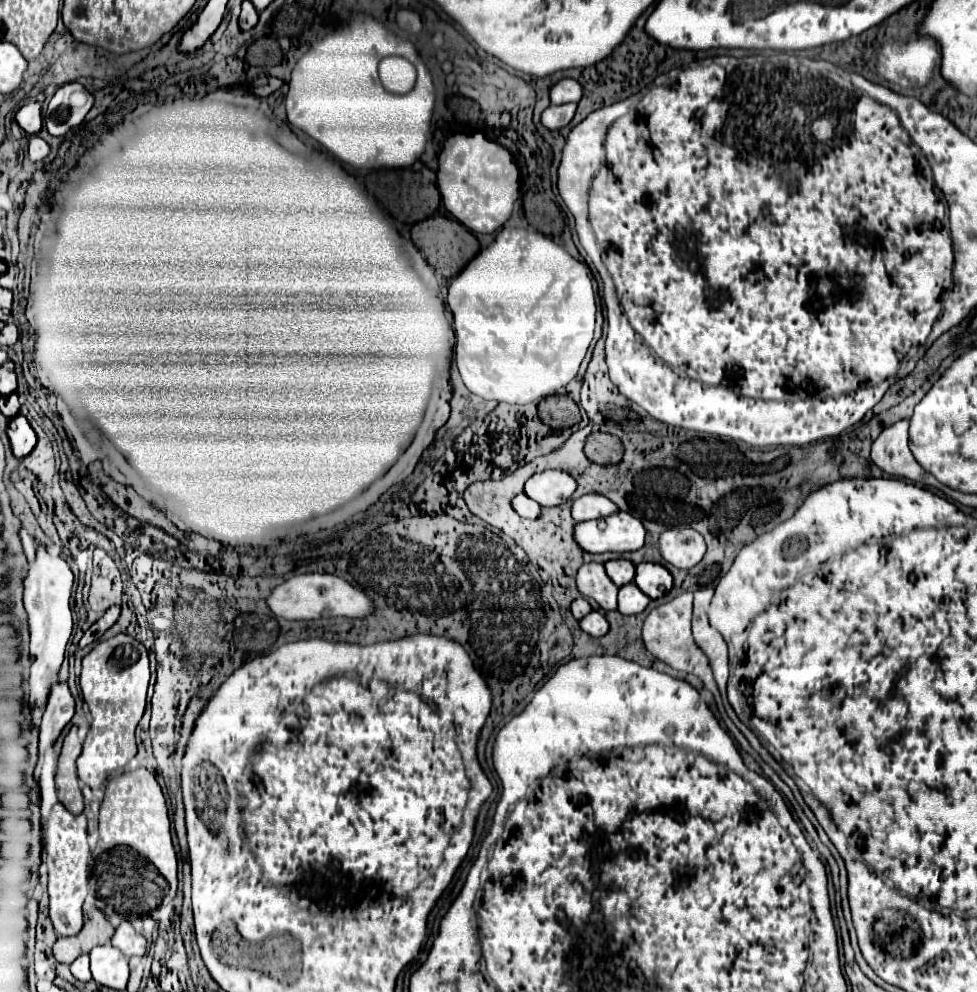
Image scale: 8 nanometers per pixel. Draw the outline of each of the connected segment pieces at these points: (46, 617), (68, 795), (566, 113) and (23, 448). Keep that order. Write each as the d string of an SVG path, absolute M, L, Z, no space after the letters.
M40 547L36 561L30 563L28 577L24 579L24 607L30 623L30 657L32 657L30 679L28 679L30 685L28 703L38 713L42 713L46 705L50 685L56 681L56 673L64 661L66 643L72 633L72 609L70 609L72 583L74 575L68 563L58 553L50 553L48 549Z
M72 727L64 737L62 751L58 757L58 769L54 775L58 801L74 815L84 811L84 799L78 787L78 775L76 775L76 759L80 755L80 749L82 749L82 743L78 739L78 727Z
M564 103L564 105L550 105L548 109L544 109L542 113L542 125L546 129L562 129L566 127L572 117L574 117L576 105L574 103Z
M24 415L14 417L14 421L10 421L6 433L8 433L8 437L10 437L14 455L16 455L18 459L26 457L26 455L32 453L32 449L36 447L36 433L34 433L34 429L30 427L30 423L26 421Z

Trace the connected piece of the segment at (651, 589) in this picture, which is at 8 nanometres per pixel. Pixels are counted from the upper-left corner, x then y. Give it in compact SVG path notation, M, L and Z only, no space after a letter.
M640 563L636 565L636 585L650 599L660 599L672 589L672 575L658 563Z

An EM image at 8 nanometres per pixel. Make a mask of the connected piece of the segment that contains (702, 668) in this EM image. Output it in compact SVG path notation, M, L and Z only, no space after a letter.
M682 593L682 595L678 595L676 599L672 599L672 601L668 601L668 603L660 605L660 607L656 607L656 609L652 609L652 611L650 611L650 615L646 617L646 621L644 621L644 629L642 629L642 637L644 637L644 645L646 645L646 649L648 649L648 651L650 651L650 653L652 653L652 655L654 655L656 659L660 659L660 661L668 663L670 667L674 667L674 669L678 669L678 671L684 671L684 673L692 673L692 675L700 677L700 679L704 681L706 689L710 689L710 691L712 691L720 717L724 722L727 731L736 741L736 743L755 759L755 761L760 765L762 769L762 774L775 786L775 788L790 803L798 820L804 827L808 837L811 837L812 841L817 846L821 857L827 860L827 864L830 868L833 883L837 893L839 890L839 867L837 865L837 862L832 856L830 850L820 841L816 829L814 828L810 820L807 818L807 816L804 814L802 808L797 803L788 785L786 785L776 774L776 772L768 764L766 764L760 758L760 756L752 749L751 745L749 744L745 736L740 732L740 730L728 717L724 709L716 681L714 681L714 675L712 675L712 669L710 669L710 661L708 661L706 653L704 653L704 651L702 651L702 649L700 649L700 647L696 645L696 641L694 641L694 637L692 637L692 631L690 631L690 617L692 617L692 593Z

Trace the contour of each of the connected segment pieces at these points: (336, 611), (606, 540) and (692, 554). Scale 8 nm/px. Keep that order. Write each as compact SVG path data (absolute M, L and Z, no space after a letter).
M308 573L296 575L282 585L278 585L268 597L268 607L276 617L284 617L288 621L296 619L320 619L320 617L348 617L362 619L374 613L374 601L364 593L354 589L346 579L330 575L330 573Z
M624 511L574 525L574 541L586 553L638 551L644 545L644 537L642 523Z
M666 529L658 539L660 555L678 569L692 569L706 553L702 535L694 529Z

